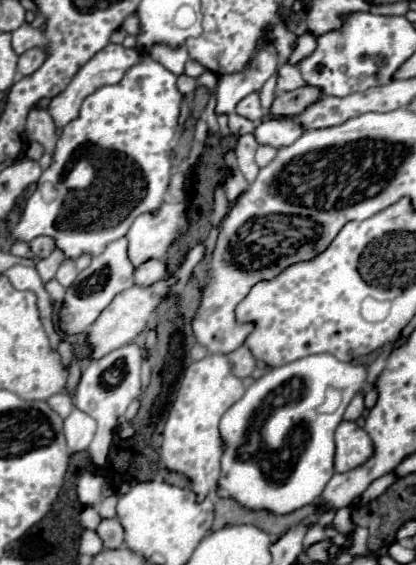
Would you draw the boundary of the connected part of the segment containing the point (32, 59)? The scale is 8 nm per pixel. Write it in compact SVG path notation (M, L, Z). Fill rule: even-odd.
M28 49L18 57L18 73L20 75L32 75L46 59L46 53L42 49Z

